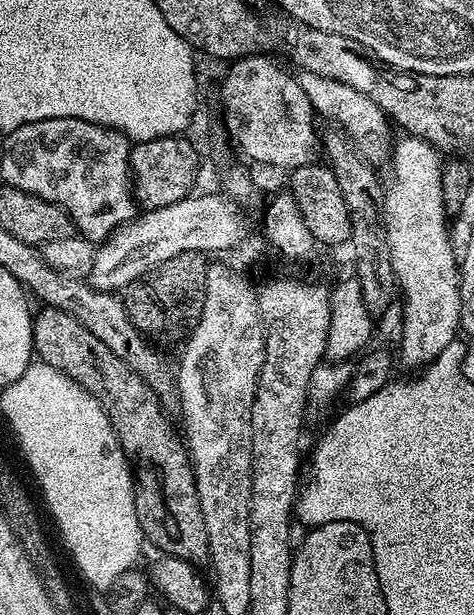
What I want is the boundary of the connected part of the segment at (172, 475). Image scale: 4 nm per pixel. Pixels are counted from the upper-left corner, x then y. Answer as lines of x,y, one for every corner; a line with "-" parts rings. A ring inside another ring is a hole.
41,306
39,310
32,320
35,354
39,362
66,373
104,406
132,468
136,484
134,505
145,540
153,543
160,553
185,559
187,563
199,564
200,559
207,560
206,521
198,501
192,456
177,428
176,431
172,428
169,412
164,410
154,389
150,389
150,385
146,385
146,381
142,381
142,377
138,377
118,353
110,353
110,349
106,349
106,345
82,325
82,321
74,321
74,317
62,313
62,309

